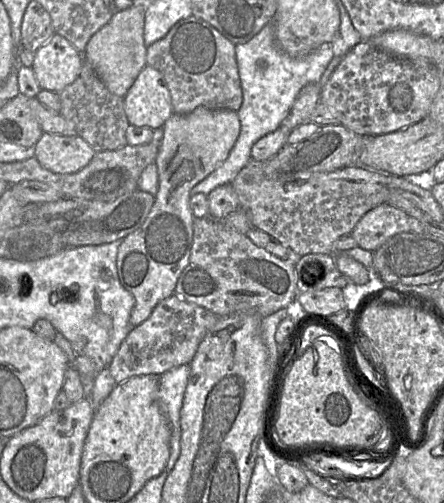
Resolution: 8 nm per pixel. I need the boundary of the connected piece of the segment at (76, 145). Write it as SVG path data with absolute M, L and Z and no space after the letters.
M43 132L34 145L34 156L46 169L61 174L85 167L96 151L79 135L65 136Z

